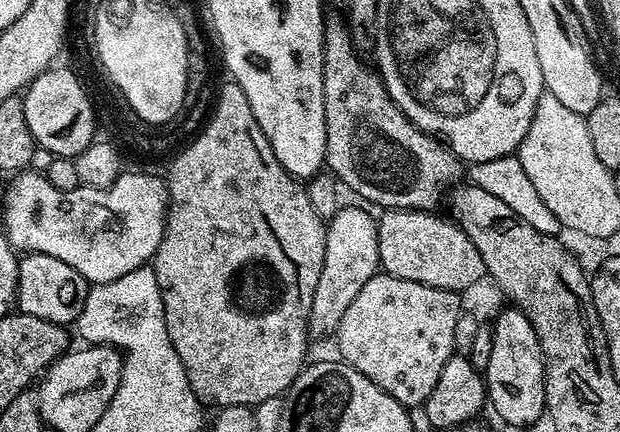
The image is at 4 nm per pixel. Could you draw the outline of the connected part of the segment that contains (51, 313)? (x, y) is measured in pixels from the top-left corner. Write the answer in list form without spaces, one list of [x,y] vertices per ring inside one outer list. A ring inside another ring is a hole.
[[[25,253],[18,261],[17,311],[32,314],[32,318],[44,318],[44,322],[56,322],[63,326],[75,323],[84,310],[92,285],[83,278],[80,270],[52,258],[52,254]]]

